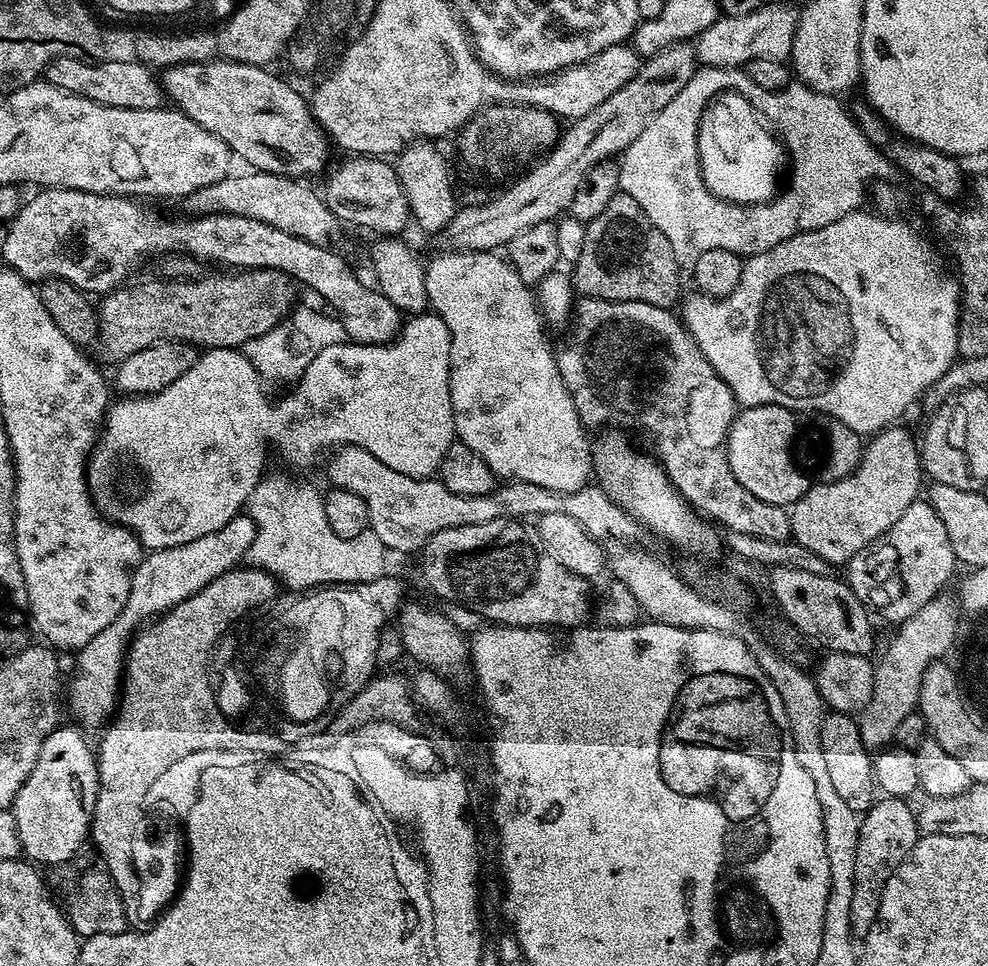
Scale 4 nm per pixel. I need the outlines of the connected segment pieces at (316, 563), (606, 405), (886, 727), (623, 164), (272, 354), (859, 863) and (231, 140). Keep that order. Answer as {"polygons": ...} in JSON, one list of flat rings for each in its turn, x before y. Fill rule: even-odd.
{"polygons":[[[265,475,250,494,246,513,256,524,256,537,246,557,254,568,269,572,288,588,311,590,333,584,368,584,385,575,386,549,382,538,371,530,354,538,334,534,326,518,324,496,308,484,299,484,288,476]],[[589,296,575,301,575,320,576,336,570,337,568,344,558,348,556,365,566,390,574,398,578,418,585,429,603,429,607,425,604,423,615,416,633,420,656,443,655,459,660,461,672,485,697,512,729,532,754,534,754,538,766,538,774,542,789,539,792,534,789,509,762,502,762,498,754,498,754,494,750,494,750,490,746,490,742,482,734,478,725,449,716,445,716,439,719,436,721,439,722,434,727,433,732,425,738,411,738,401,730,386,726,386,723,378,716,373,714,366,706,362,702,350,698,350,679,315,667,308,637,300,599,300]],[[943,602,934,603,931,607,922,606,909,619,899,625,896,637,888,644,884,657,875,661,874,694,870,694,870,702,858,714,860,737,865,748,883,750,891,745,895,738,895,730,906,716,917,711,920,702,920,687,924,675,929,668,929,660,944,652,952,640,953,615,952,608]],[[697,67,686,86,658,110,642,134,619,157,620,191,634,198,634,202,642,206,646,218,666,234,684,274,691,273,696,260,702,258,706,250,730,250,747,258,770,250,778,242,789,240,800,232,821,229,857,211,866,198,868,182,875,181,886,165,885,157,872,147,872,143,864,144,864,140,860,140,860,127,849,109,836,100,839,99,835,95,816,92,799,82,771,92,758,86,740,68],[727,91,744,96,761,116,772,112,772,124,778,120,784,124,779,135,789,169,792,168,790,182,784,192,782,190,765,203,737,204,722,200,703,180,698,138,700,119,707,104],[796,124,840,124,844,136,840,136,840,144,794,144,792,132,796,132]],[[300,306,293,307,292,311,269,332,256,336,250,343,243,345,244,355,255,366,261,380,288,384,284,386,295,385,303,376,306,366,310,366,310,362,314,362,314,358,318,358,318,354,322,354,326,346,343,344,348,340,343,322,335,315,324,312,315,312,312,308]],[[884,796,877,799,863,813,858,834,858,854,854,858,854,898,850,901,850,927,852,935,863,938,874,926,882,890,893,870,914,850,922,833,918,827,918,816,908,805,907,799]],[[213,58,163,69,162,87,179,111,222,138,233,157,241,156,249,169,293,178,323,173,329,167,329,137,313,118,309,101,268,71,258,64]]]}

